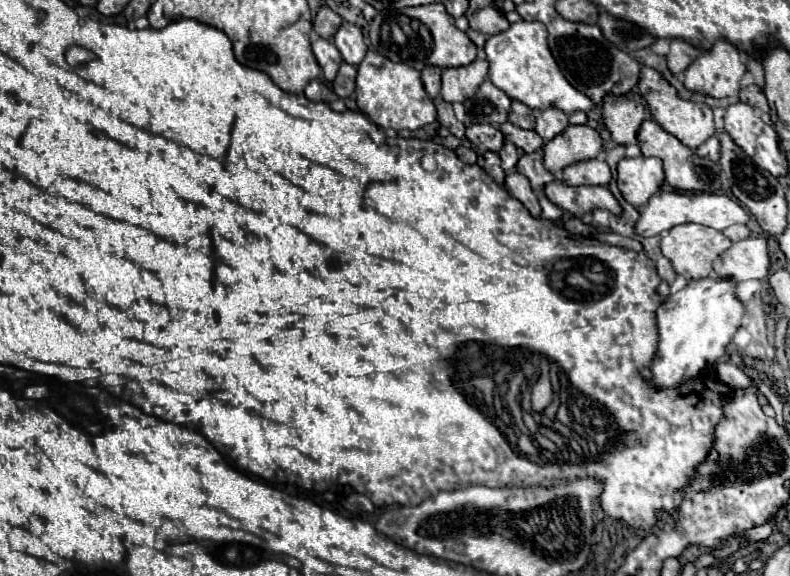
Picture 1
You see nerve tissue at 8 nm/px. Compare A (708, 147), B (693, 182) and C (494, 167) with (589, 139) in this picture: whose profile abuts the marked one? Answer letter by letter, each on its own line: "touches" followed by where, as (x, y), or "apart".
A: apart
B: apart
C: apart

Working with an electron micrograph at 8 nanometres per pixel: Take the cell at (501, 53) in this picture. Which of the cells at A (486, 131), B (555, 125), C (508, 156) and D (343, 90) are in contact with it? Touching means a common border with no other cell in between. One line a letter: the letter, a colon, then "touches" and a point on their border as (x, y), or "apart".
A: apart
B: touches (554, 107)
C: apart
D: apart

